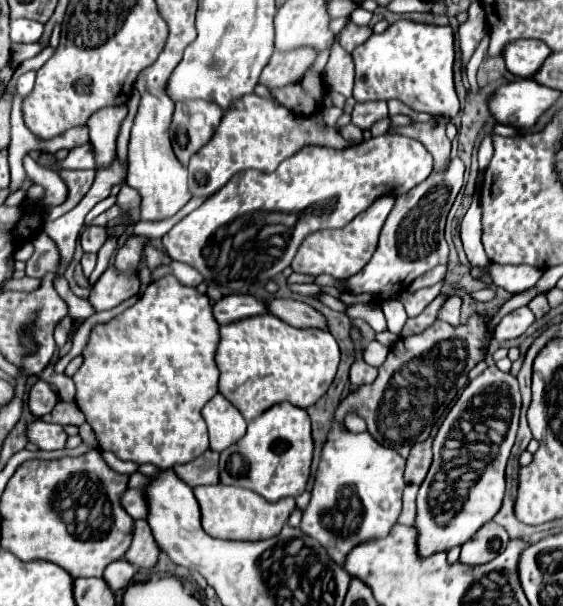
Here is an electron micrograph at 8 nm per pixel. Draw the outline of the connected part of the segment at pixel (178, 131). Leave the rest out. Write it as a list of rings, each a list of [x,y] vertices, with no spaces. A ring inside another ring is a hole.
[[[206,101],[176,103],[170,135],[174,153],[184,167],[188,167],[190,157],[210,141],[222,115],[224,113],[218,105]]]

